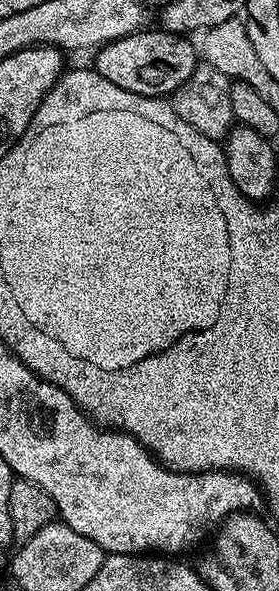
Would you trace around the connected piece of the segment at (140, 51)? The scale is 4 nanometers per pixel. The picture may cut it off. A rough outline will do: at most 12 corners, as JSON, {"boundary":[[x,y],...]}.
{"boundary":[[144,29],[104,43],[93,70],[170,96],[197,66],[190,38]]}

